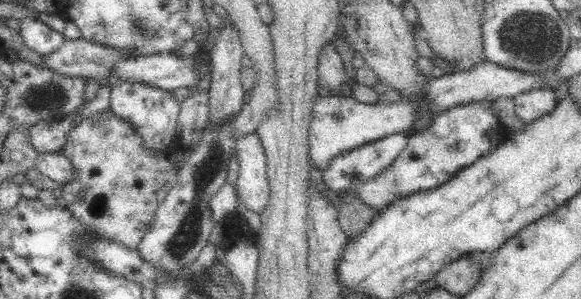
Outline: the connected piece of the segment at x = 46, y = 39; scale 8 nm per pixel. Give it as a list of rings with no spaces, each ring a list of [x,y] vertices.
[[[26,19],[22,21],[22,25],[18,29],[26,46],[30,46],[32,50],[38,54],[52,54],[65,42],[62,35],[58,35],[53,28],[50,28],[48,23],[38,19]]]

